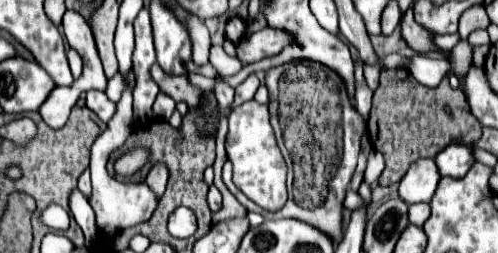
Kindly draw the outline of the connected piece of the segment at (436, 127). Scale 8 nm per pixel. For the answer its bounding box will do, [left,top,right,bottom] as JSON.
[368,69,482,185]

